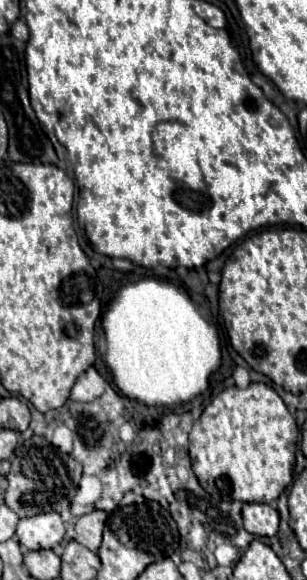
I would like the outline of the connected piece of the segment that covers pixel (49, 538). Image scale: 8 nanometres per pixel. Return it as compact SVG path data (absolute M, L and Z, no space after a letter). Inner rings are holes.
M56 511L20 519L16 537L26 549L54 549L64 537L64 523Z

